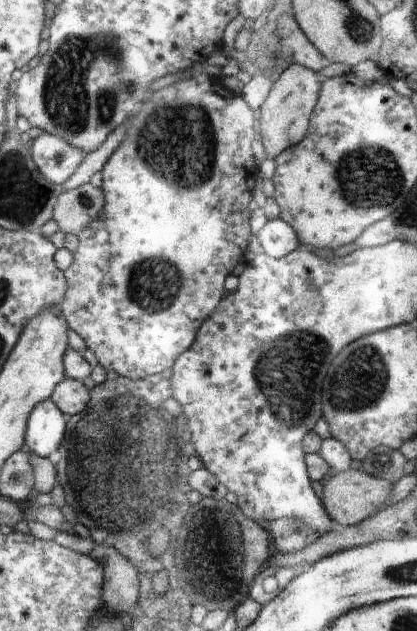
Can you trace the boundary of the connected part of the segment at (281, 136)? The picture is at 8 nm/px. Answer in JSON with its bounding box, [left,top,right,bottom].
[258,64,322,160]

